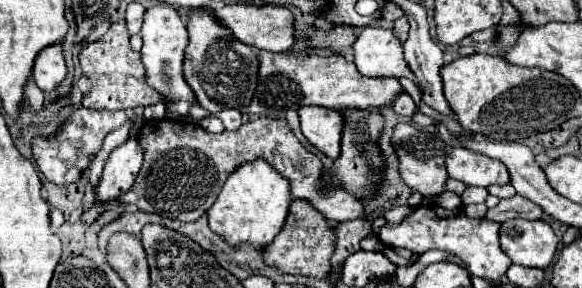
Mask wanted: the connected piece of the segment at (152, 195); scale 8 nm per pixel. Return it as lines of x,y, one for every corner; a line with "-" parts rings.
257,118
243,124
235,132
211,134
195,122
173,122
173,120
147,120
138,134
143,146
144,160
141,170
127,194
119,200
135,204
143,212
177,218
181,222
195,222
213,206
227,176
241,164
255,158
265,158
277,168
289,182
295,198
311,200
313,206
323,212
335,224
355,220
363,214
365,202
345,190
319,190
319,178
323,172
319,156
311,154
295,138
287,120
281,118

